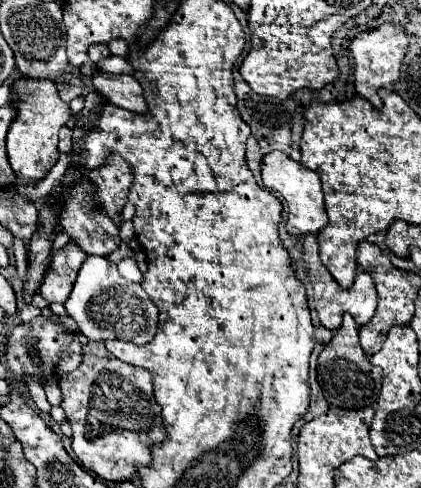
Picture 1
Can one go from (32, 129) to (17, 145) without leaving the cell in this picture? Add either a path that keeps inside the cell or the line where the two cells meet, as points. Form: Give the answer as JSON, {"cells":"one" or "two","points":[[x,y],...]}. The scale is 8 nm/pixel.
{"cells":"one","points":[[28,140]]}

